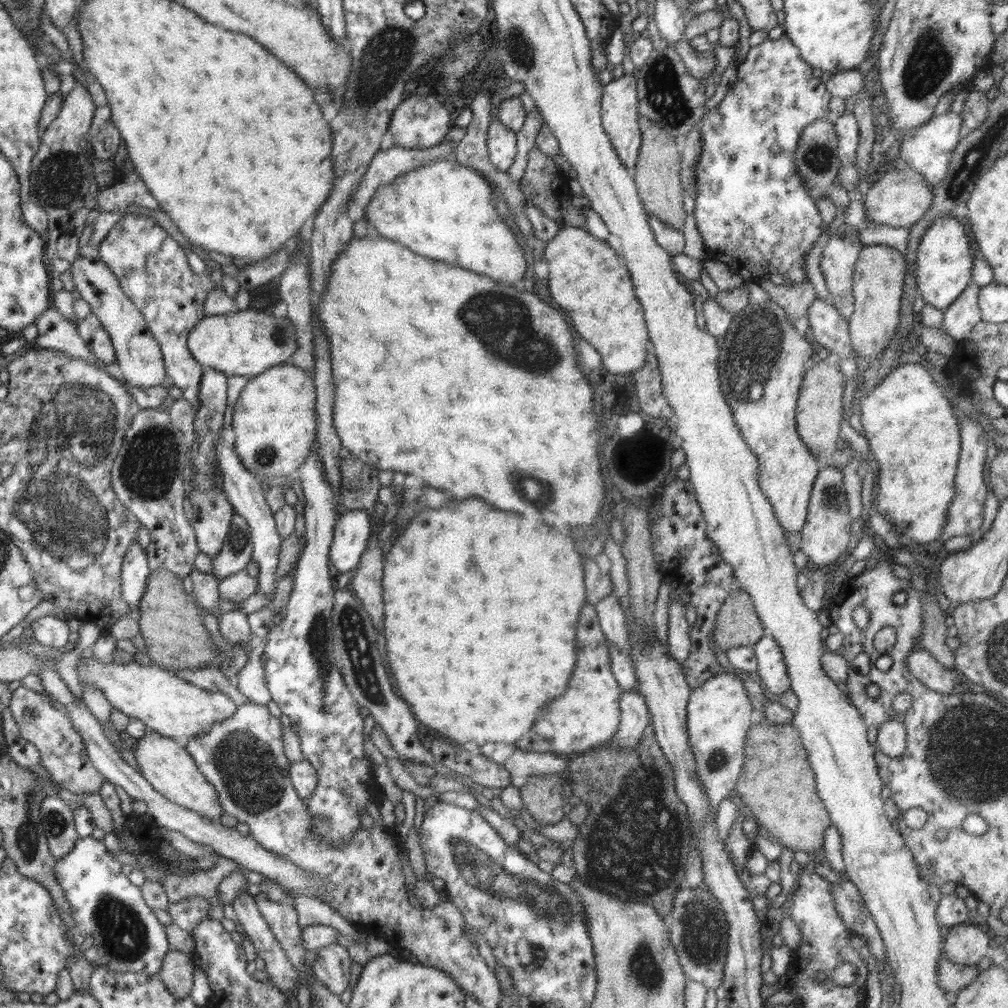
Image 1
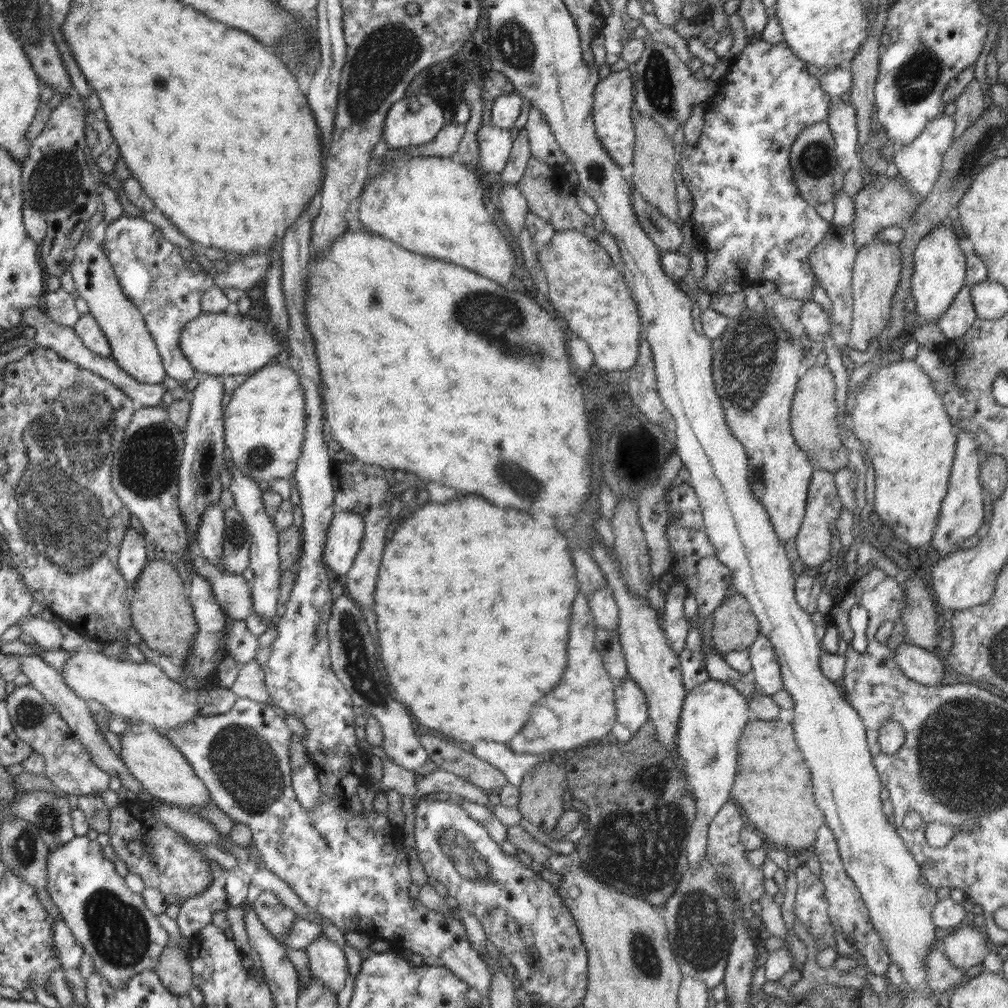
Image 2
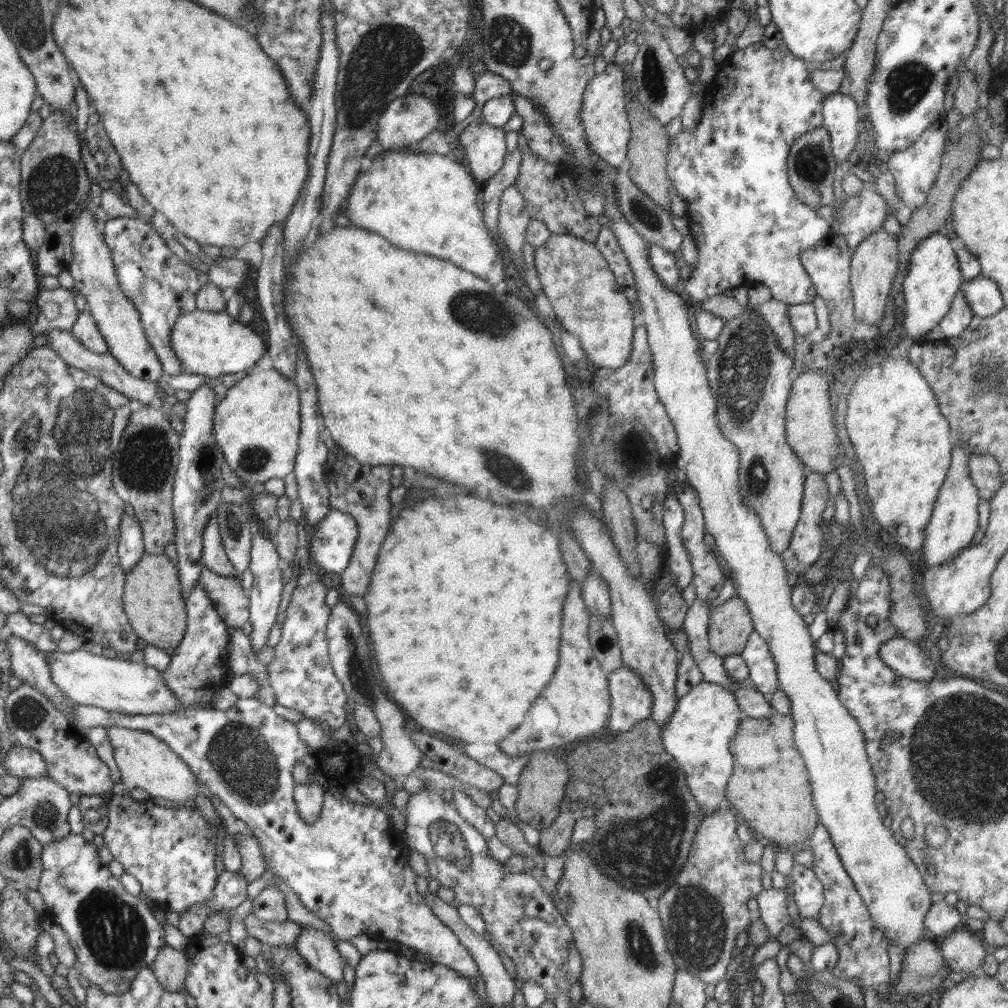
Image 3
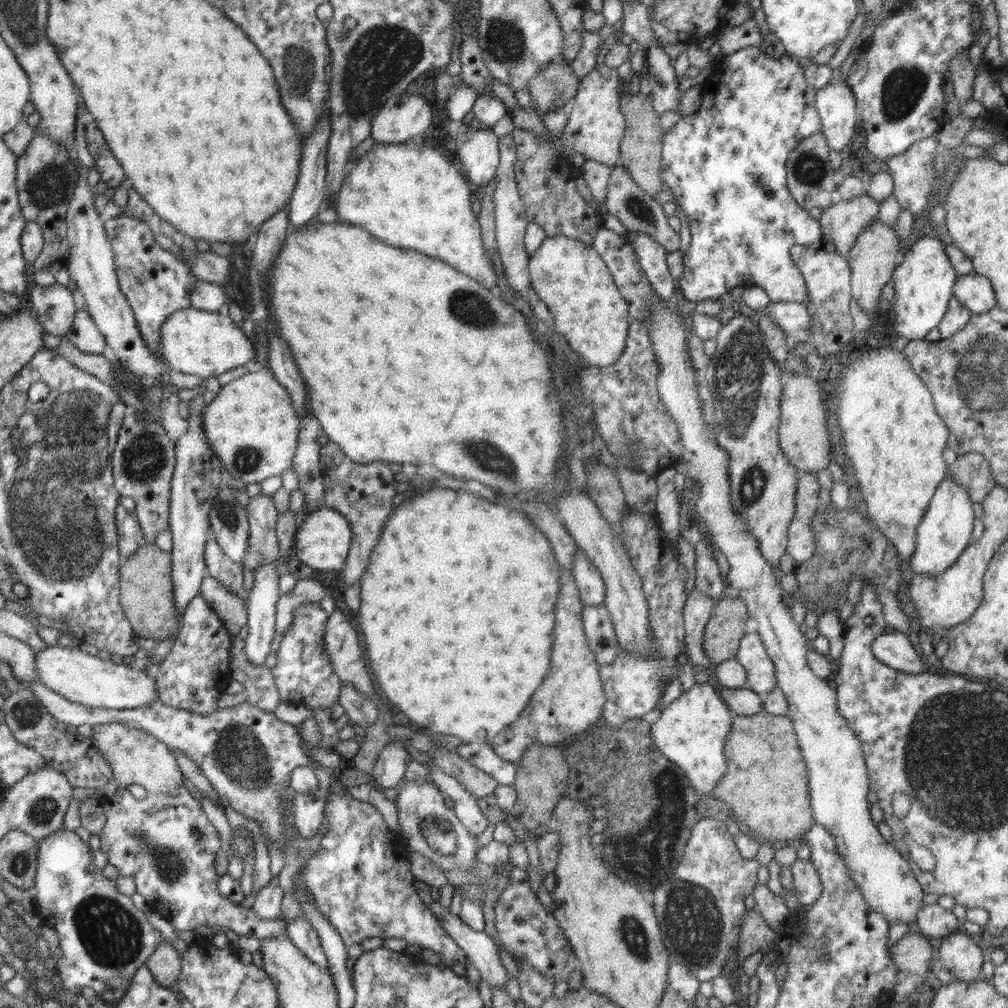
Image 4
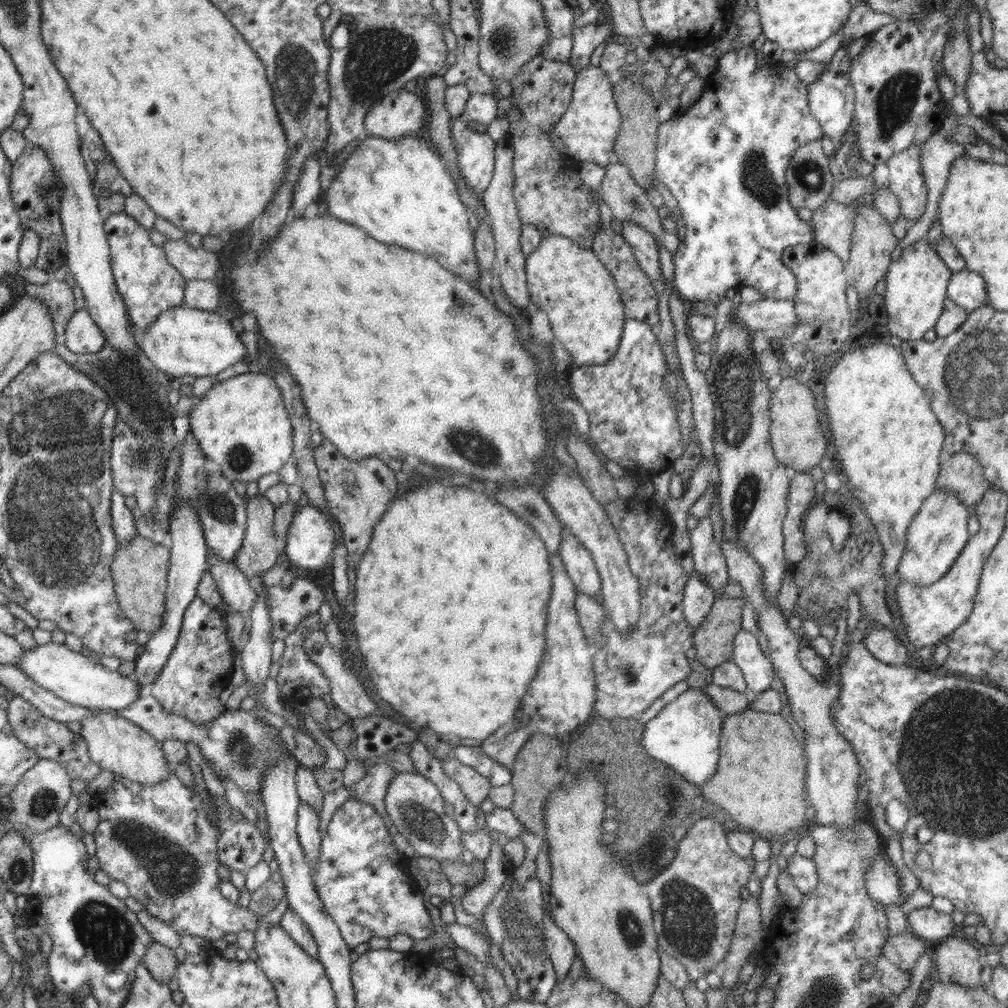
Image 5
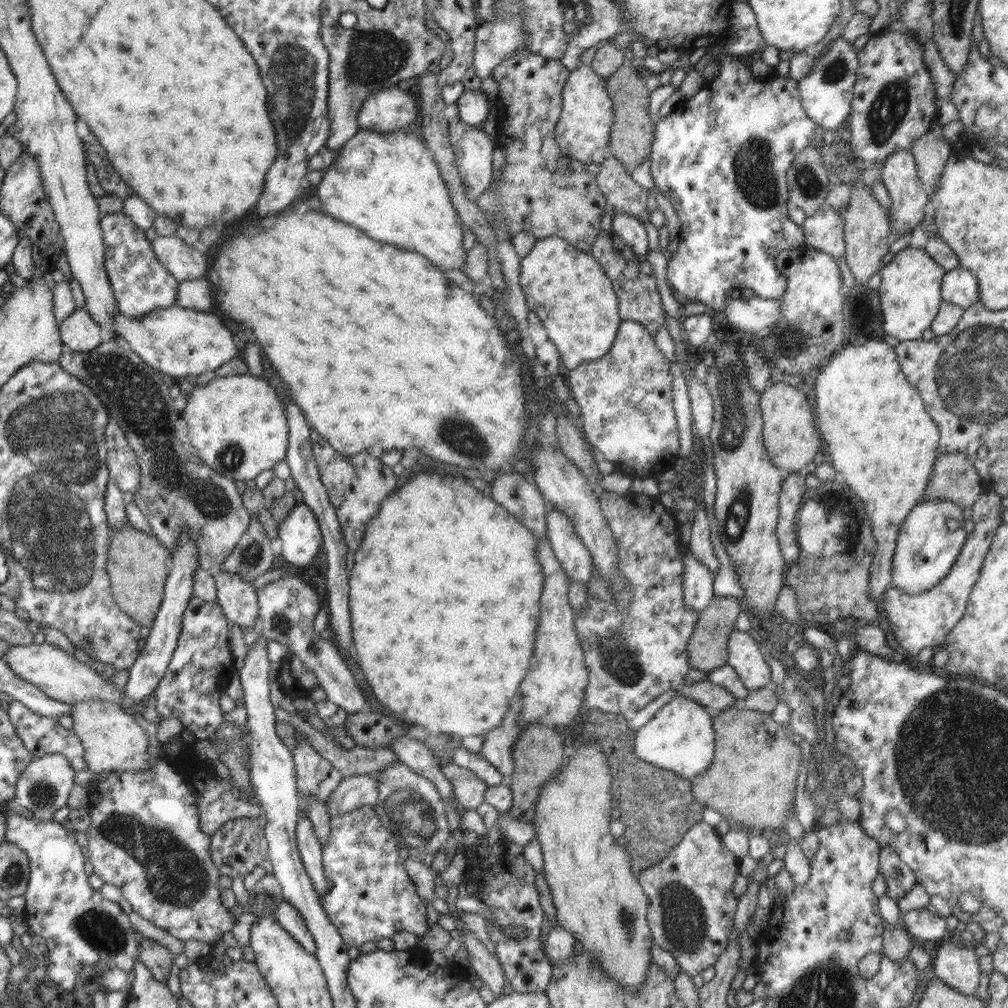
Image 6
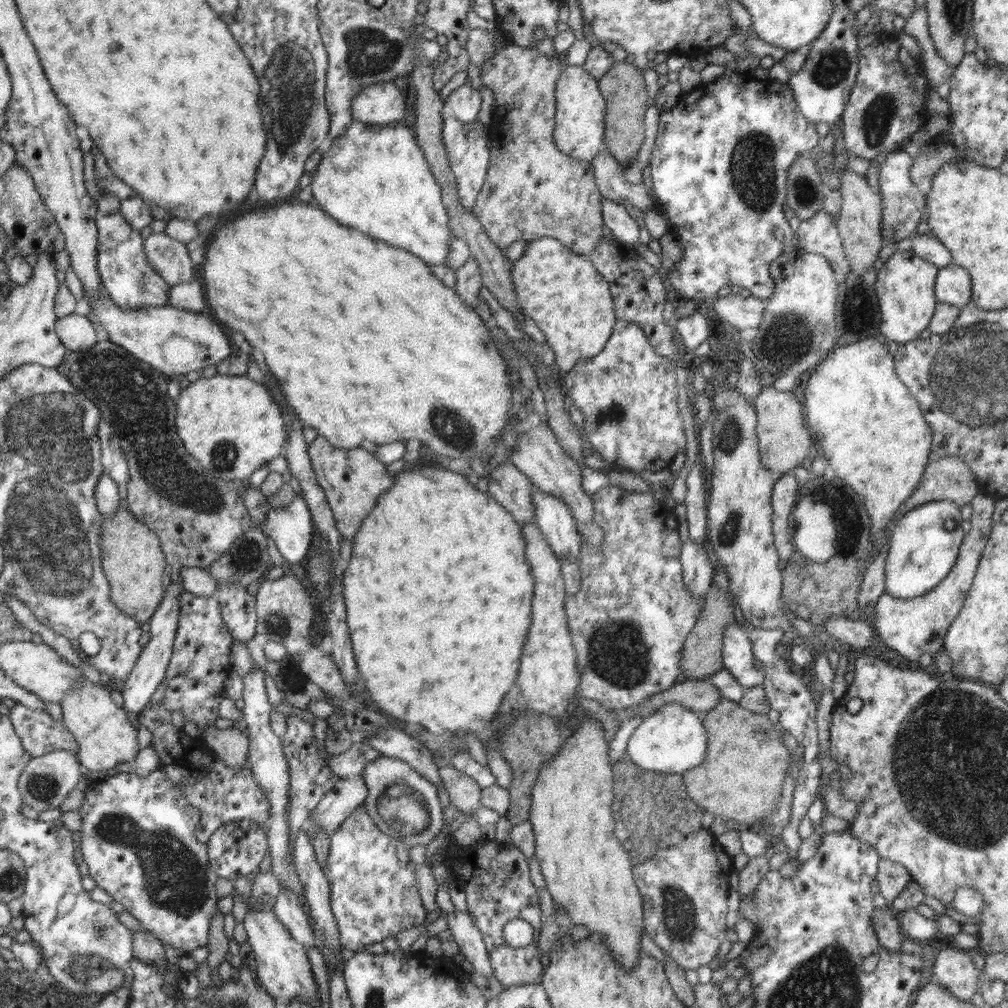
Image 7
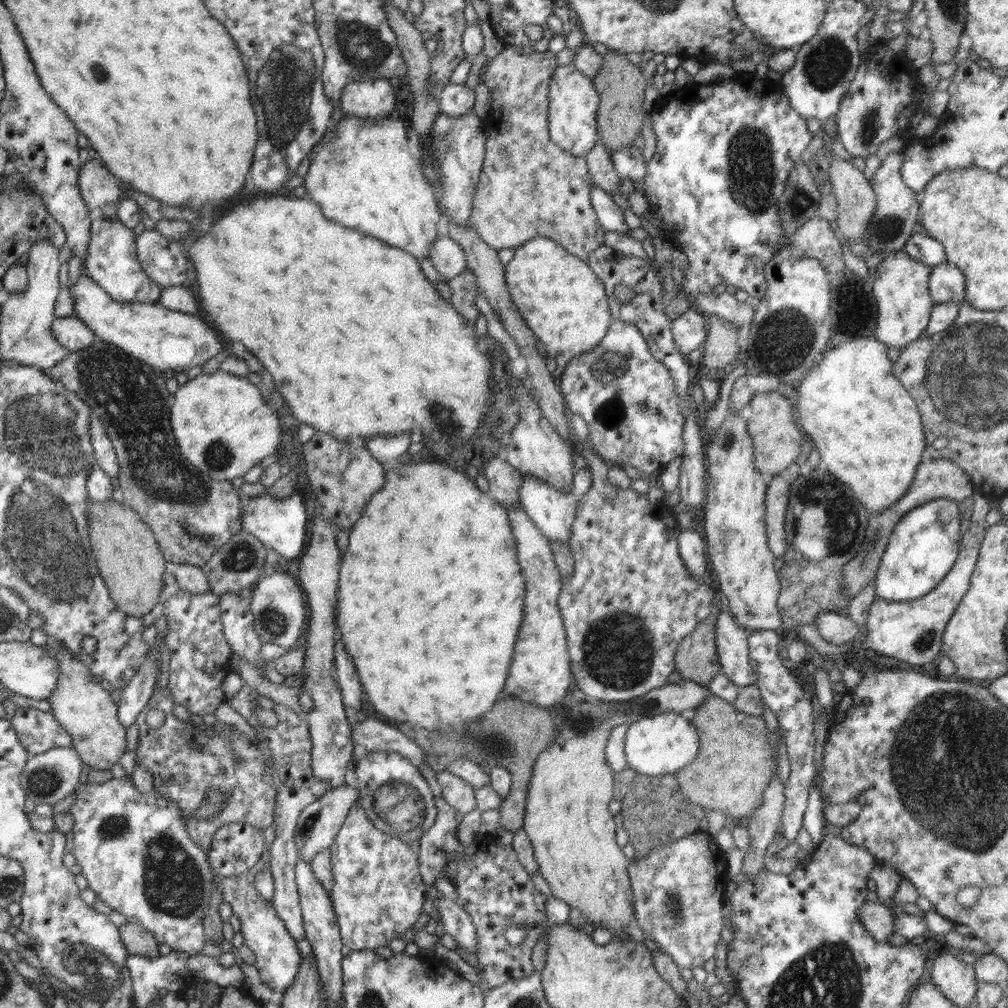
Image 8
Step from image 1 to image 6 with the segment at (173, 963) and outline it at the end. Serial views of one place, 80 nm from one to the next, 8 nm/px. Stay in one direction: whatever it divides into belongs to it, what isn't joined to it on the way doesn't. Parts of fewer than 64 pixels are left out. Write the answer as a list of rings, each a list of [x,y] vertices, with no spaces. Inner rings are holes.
[[[146,938],[140,942],[137,960],[146,965],[152,976],[161,983],[166,983],[170,974],[174,954],[164,946]]]

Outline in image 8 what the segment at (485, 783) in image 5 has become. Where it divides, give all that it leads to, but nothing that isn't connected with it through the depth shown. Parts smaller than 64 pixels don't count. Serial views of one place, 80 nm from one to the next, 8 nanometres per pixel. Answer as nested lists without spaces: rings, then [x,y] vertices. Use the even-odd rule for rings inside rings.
[[[447,769],[437,773],[437,782],[442,787],[442,798],[460,813],[467,814],[477,809],[476,789]]]

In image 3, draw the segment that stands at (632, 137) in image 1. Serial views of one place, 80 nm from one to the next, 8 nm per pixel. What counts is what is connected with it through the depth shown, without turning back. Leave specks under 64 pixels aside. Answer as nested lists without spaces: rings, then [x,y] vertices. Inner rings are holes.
[[[607,63],[607,69],[587,82],[583,94],[582,113],[579,114],[589,147],[611,166],[618,167],[627,159],[628,141],[631,128],[626,113],[624,97],[624,76],[627,71],[618,69],[616,64]]]

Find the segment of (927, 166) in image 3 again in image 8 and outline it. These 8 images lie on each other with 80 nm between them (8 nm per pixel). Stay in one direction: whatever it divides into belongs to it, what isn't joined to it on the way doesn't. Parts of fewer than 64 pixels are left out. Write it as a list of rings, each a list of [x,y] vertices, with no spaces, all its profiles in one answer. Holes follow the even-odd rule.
[[[891,152],[887,158],[881,161],[881,165],[876,169],[870,183],[876,193],[876,210],[869,222],[865,240],[871,250],[870,254],[882,252],[889,254],[901,250],[912,235],[918,229],[918,212],[920,212],[920,203],[918,203],[918,194],[916,191],[908,188],[903,181],[900,167],[904,162],[902,152]]]

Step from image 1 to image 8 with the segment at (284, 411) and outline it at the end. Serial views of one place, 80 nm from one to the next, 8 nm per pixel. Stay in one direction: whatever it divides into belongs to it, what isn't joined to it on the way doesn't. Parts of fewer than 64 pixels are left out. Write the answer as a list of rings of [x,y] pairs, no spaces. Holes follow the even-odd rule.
[[[228,372],[201,373],[178,386],[170,407],[170,422],[182,459],[214,480],[244,476],[263,458],[276,453],[281,442],[279,416],[264,401],[258,387]]]

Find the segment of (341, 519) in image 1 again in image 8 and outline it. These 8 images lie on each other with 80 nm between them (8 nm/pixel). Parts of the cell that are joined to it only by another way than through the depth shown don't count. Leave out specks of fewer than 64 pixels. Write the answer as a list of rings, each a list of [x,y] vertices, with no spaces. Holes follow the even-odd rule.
[[[292,493],[288,498],[275,499],[268,494],[242,497],[243,513],[241,528],[253,534],[267,549],[275,550],[283,558],[292,560],[302,554],[306,535],[309,535],[310,522],[304,502],[298,494]]]

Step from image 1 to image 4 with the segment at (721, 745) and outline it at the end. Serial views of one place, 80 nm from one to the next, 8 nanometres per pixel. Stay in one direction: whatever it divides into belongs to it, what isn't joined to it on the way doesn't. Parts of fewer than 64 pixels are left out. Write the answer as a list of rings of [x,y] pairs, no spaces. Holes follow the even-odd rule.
[[[709,682],[696,683],[654,715],[649,728],[655,748],[684,772],[698,794],[710,798],[714,798],[714,788],[727,771],[724,741],[734,717],[717,690],[718,686]]]

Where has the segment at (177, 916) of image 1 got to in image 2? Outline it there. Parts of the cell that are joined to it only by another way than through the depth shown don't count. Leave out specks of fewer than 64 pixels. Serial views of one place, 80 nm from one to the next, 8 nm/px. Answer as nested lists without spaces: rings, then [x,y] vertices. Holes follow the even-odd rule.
[[[238,865],[232,870],[220,870],[214,876],[212,884],[202,893],[191,898],[186,898],[180,903],[180,912],[177,918],[178,928],[184,938],[197,935],[212,920],[212,914],[217,910],[227,910],[231,906],[238,906],[246,900],[246,895],[251,883],[253,870],[245,865]]]

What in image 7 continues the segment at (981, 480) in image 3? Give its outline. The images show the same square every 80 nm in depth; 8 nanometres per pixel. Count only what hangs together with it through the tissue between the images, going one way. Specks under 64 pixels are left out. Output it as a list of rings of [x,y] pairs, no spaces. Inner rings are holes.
[[[954,457],[931,458],[925,466],[920,484],[895,512],[896,518],[903,513],[930,501],[948,500],[956,506],[968,504],[980,492],[976,477],[971,473],[970,467]]]

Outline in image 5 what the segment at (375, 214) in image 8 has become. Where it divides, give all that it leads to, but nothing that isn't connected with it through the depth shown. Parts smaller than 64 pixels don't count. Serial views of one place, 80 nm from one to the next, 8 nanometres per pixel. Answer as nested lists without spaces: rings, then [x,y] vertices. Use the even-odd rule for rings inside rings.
[[[401,89],[399,91],[392,91],[390,94],[384,96],[382,100],[374,103],[372,108],[370,108],[370,112],[367,113],[364,119],[364,126],[368,135],[361,139],[355,150],[349,154],[349,156],[344,160],[343,164],[340,167],[336,167],[337,174],[333,177],[330,186],[322,192],[321,199],[323,202],[328,204],[328,215],[362,228],[362,230],[368,234],[368,236],[371,236],[372,238],[375,238],[376,240],[386,244],[401,246],[402,248],[410,251],[431,256],[446,270],[449,270],[450,272],[453,272],[466,280],[476,279],[480,281],[482,270],[479,270],[475,253],[475,236],[472,235],[472,229],[470,229],[470,222],[468,221],[470,212],[468,212],[468,208],[465,206],[461,200],[461,197],[459,196],[460,188],[457,187],[455,180],[450,176],[445,164],[442,163],[442,159],[438,155],[434,154],[430,147],[426,145],[426,143],[423,144],[422,140],[418,140],[418,138],[414,138],[414,136],[408,136],[408,134],[412,134],[412,132],[418,132],[418,130],[422,128],[424,120],[426,120],[426,108],[424,108],[422,100],[420,100],[418,96],[414,96],[412,92],[406,92],[406,90]]]

